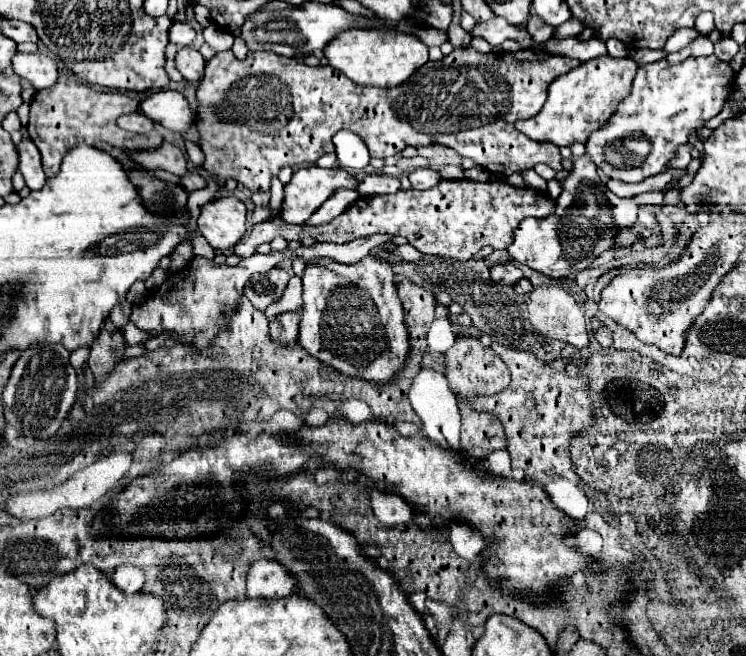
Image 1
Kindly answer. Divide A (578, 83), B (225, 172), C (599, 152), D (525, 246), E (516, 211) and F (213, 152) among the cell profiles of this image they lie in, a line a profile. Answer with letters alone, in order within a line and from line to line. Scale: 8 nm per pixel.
A
B F
C
D
E

